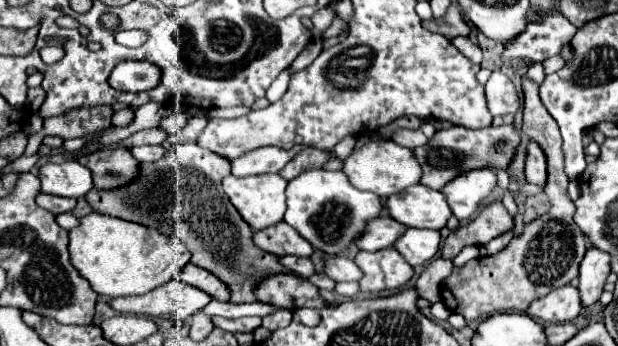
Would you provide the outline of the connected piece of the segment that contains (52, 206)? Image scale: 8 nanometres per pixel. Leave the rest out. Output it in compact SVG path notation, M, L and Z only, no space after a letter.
M42 192L42 194L38 194L36 204L46 208L48 212L52 212L56 216L56 214L62 214L62 212L70 212L76 206L76 200L74 198L62 198L62 196L48 196L48 194Z

